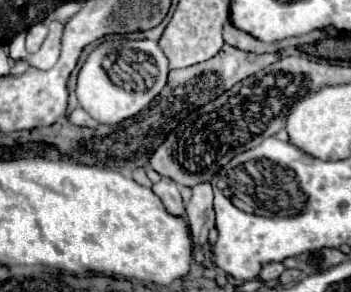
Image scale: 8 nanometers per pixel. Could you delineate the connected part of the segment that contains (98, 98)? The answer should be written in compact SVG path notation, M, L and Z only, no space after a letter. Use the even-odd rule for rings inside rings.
M111 38L103 40L85 60L77 74L77 100L85 112L89 112L97 122L101 124L117 124L123 122L125 118L135 116L141 112L165 86L169 74L167 58L153 40L129 40L129 38ZM103 60L109 62L109 66L103 66Z

